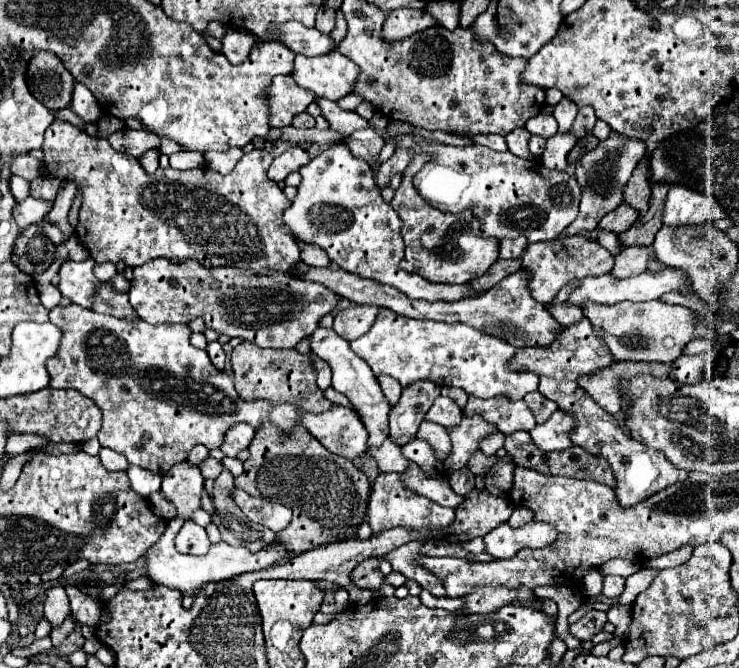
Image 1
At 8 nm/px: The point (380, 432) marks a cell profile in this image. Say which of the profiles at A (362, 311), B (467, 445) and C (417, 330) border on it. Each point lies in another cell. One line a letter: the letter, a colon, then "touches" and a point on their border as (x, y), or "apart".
A: touches (340, 335)
B: apart
C: touches (362, 358)

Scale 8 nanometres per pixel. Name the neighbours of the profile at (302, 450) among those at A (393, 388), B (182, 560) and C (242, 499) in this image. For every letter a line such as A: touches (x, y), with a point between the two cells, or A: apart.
A: apart
B: touches (284, 547)
C: touches (270, 500)

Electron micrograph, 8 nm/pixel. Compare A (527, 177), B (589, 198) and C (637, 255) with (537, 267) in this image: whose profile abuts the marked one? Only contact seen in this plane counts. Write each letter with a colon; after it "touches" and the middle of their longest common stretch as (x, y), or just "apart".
A: touches (546, 241)
B: touches (570, 236)
C: touches (613, 264)

